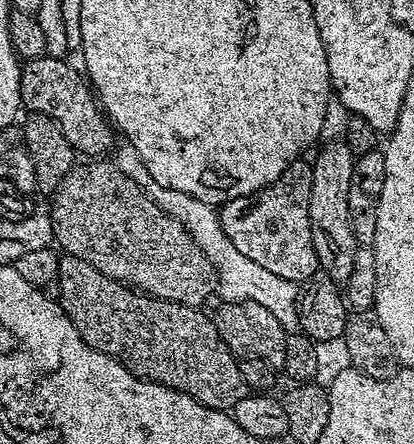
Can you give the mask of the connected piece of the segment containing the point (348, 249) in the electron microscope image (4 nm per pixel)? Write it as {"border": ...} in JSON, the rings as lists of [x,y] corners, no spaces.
{"border":[[[327,142],[311,164],[313,194],[309,194],[309,222],[313,230],[313,250],[317,250],[319,271],[336,282],[346,282],[353,271],[355,251],[360,248],[349,222],[349,182],[353,179],[355,156],[346,142]]]}

